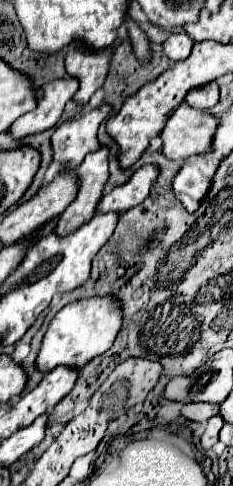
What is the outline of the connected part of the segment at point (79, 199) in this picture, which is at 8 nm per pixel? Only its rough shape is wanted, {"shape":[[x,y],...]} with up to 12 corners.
{"shape":[[108,149],[76,169],[78,193],[54,227],[58,237],[80,229],[108,181]]}

